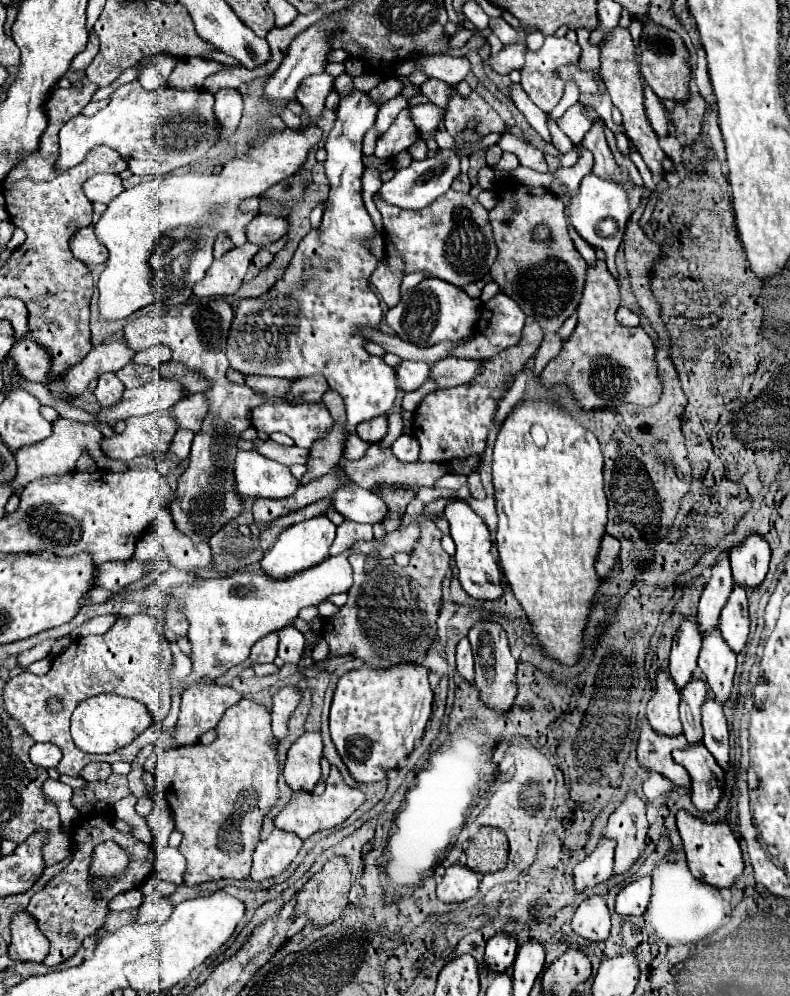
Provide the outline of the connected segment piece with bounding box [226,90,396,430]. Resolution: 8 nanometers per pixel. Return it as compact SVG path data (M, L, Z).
M354 90L352 96L340 100L334 128L330 130L324 144L328 152L324 172L330 182L330 196L326 200L322 224L310 230L300 240L284 278L268 294L240 300L226 348L230 368L238 370L240 374L264 374L292 380L312 374L324 374L329 387L335 389L343 398L350 430L354 430L363 421L388 414L396 398L394 370L382 358L370 356L364 350L366 340L360 336L360 326L368 324L372 328L378 328L382 318L380 300L368 286L368 278L372 274L372 268L376 268L378 260L362 246L362 238L374 236L374 224L362 202L362 138L374 126L376 112L378 106L372 104L370 98L360 90Z

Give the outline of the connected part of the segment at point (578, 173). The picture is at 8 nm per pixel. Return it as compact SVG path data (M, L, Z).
M576 144L576 148L580 150L580 158L578 162L572 166L572 168L560 168L556 170L556 182L550 186L552 192L558 192L558 190L564 190L566 194L574 196L578 192L578 186L580 186L580 180L592 172L592 166L594 166L594 158L592 158L592 152L586 150L582 144Z

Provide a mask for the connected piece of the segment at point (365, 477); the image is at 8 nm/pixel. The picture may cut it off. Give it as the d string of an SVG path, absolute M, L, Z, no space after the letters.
M372 444L368 448L366 456L360 460L352 462L346 458L340 458L340 466L346 468L346 474L348 474L348 478L352 478L352 482L356 482L358 486L364 486L368 490L376 490L382 486L408 486L408 488L434 486L436 480L448 472L448 468L438 462L418 462L418 464L396 462L396 458L392 458L392 452L378 448L378 444Z

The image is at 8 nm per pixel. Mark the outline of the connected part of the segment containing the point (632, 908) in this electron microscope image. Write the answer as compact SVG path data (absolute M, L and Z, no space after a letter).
M650 876L628 882L616 896L618 914L642 914L650 902Z

